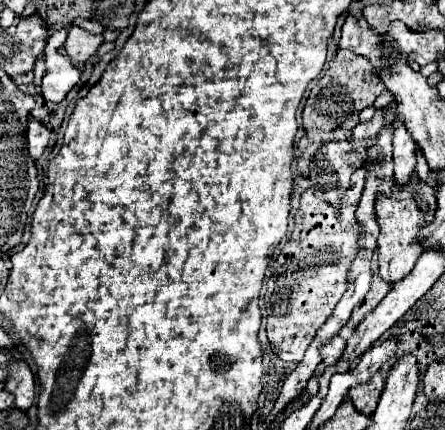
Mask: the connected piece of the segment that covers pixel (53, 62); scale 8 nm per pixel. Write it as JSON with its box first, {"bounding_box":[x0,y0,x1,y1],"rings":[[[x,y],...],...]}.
{"bounding_box":[41,28,79,102],"rings":[[[65,28],[53,34],[53,38],[49,38],[49,46],[45,50],[47,72],[43,76],[41,96],[51,102],[61,102],[67,96],[67,92],[79,82],[79,70],[67,56],[57,52],[57,48],[63,42],[65,42]]]}

